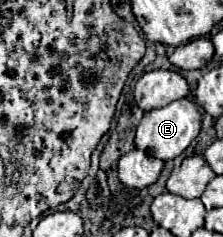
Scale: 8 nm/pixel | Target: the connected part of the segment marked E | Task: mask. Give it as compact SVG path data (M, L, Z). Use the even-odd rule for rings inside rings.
M178 99L178 101L172 101L170 105L162 107L162 109L154 109L154 111L148 111L138 129L136 129L136 147L146 151L148 155L154 155L162 161L168 161L168 159L174 159L176 155L180 155L200 133L200 123L202 123L202 115L198 111L198 107L188 99Z

